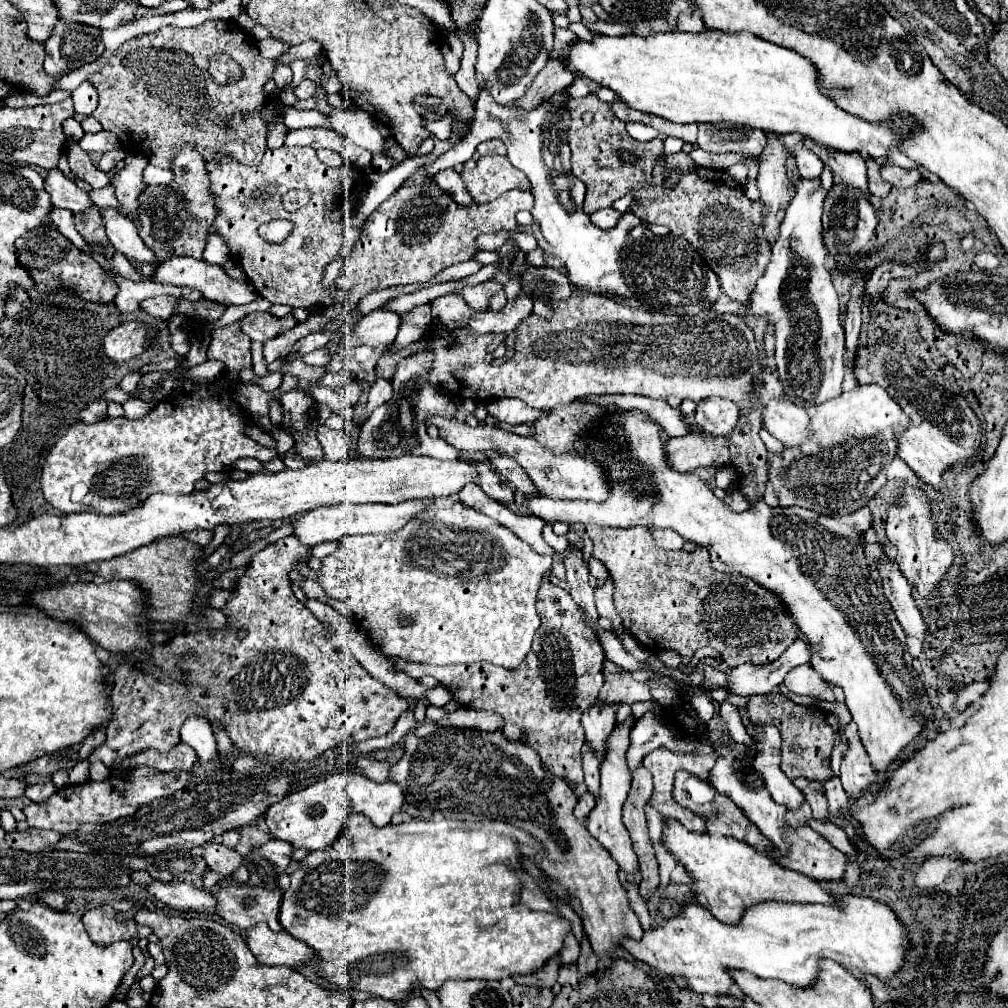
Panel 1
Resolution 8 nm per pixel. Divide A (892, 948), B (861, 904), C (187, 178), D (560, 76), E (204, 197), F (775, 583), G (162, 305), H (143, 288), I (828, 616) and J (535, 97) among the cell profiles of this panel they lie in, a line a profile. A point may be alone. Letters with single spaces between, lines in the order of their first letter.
A B
C E
D J
F I
G
H

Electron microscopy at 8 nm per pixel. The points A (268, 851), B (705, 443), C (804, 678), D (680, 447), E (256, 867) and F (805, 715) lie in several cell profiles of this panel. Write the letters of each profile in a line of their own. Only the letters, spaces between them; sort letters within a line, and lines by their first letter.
A E
B D
C
F

